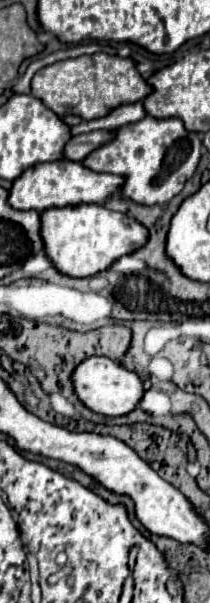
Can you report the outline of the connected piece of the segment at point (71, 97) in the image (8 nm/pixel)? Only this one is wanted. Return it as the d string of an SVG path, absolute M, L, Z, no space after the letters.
M96 52L92 56L68 58L54 62L42 70L38 70L32 78L32 94L42 100L54 114L66 116L82 116L84 120L94 120L106 116L112 108L128 102L136 102L146 98L152 92L148 84L144 84L138 74L134 62L130 58L110 56L106 52Z

